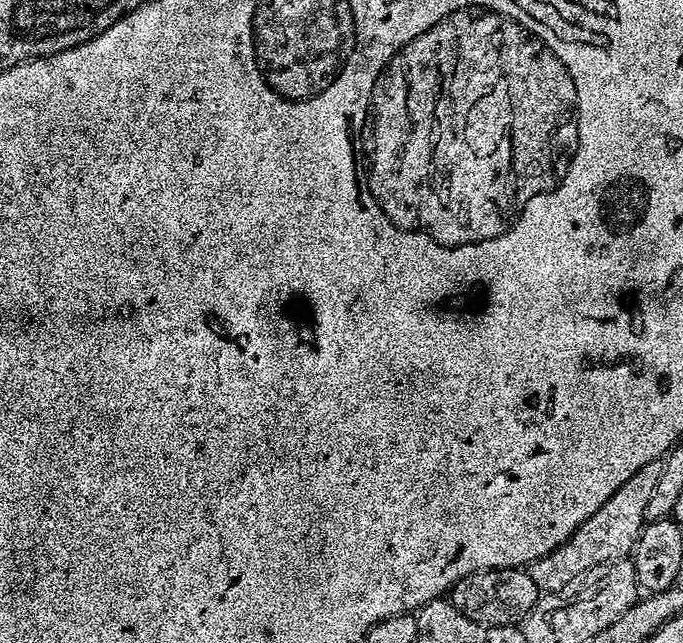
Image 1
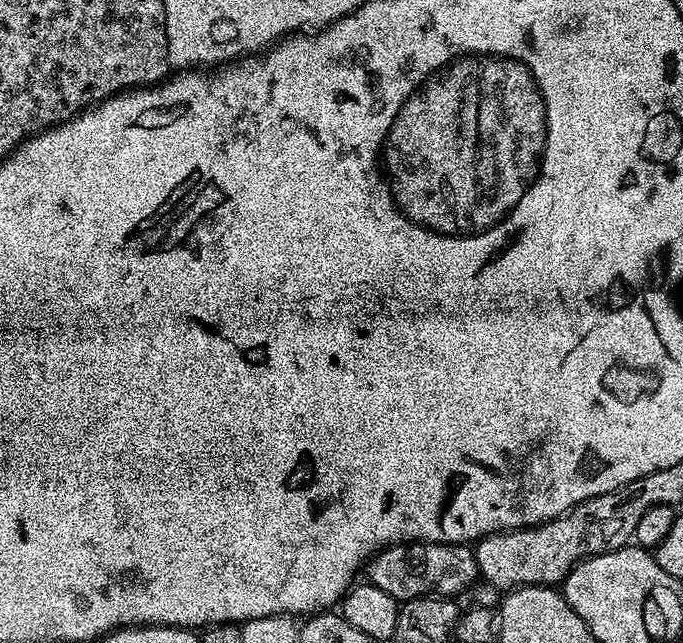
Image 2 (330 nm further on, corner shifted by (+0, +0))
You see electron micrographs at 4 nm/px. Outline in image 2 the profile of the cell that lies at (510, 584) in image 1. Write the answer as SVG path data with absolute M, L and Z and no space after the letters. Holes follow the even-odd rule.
M413 542L411 544L390 544L387 548L380 549L366 565L367 583L378 586L378 590L386 590L386 594L390 594L390 598L394 598L398 602L406 600L422 600L428 597L432 598L460 598L460 595L471 586L472 583L477 583L480 571L478 570L478 562L476 561L475 551L467 544L425 544L423 542Z

